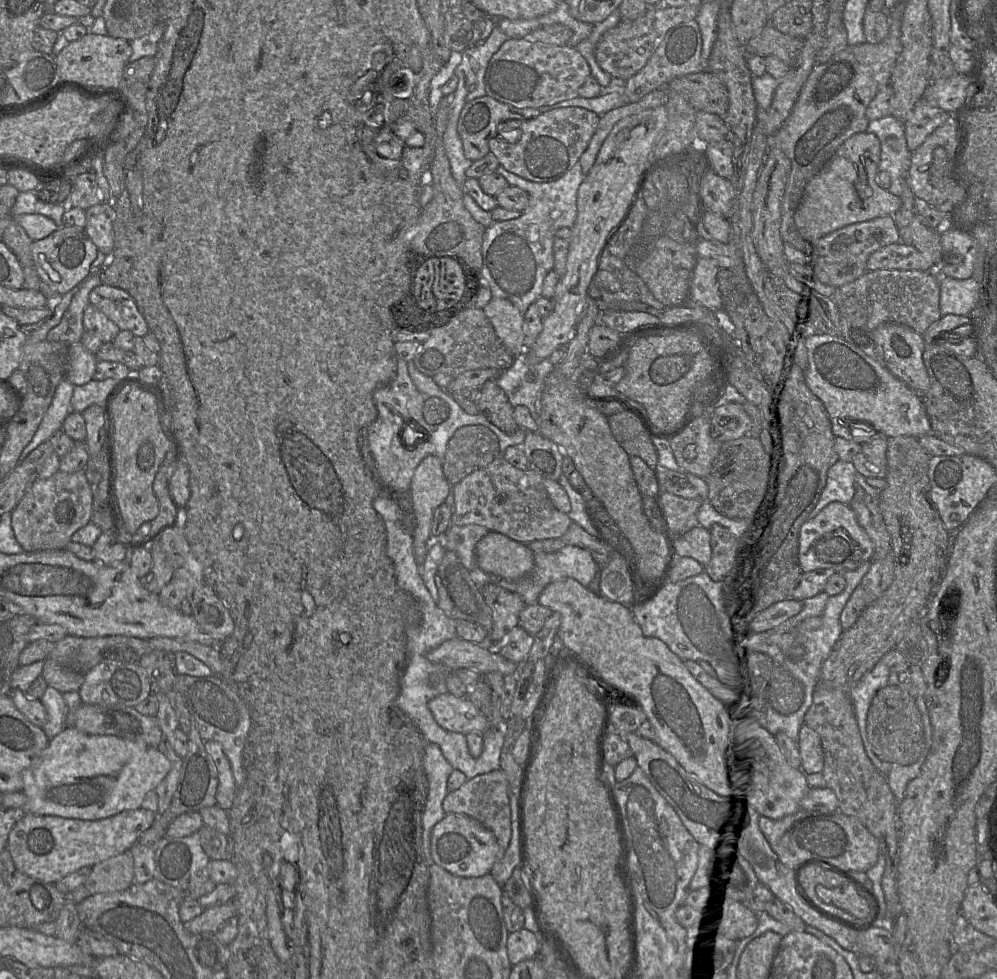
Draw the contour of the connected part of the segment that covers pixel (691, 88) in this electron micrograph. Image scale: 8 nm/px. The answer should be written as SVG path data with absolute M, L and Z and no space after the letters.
M710 70L682 75L668 82L669 92L684 96L696 109L723 118L729 106L728 92Z

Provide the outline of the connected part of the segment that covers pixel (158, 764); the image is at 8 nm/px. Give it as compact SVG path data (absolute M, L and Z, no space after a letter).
M66 726L49 740L35 763L23 772L23 790L26 802L23 814L60 816L68 819L100 820L122 811L141 807L148 792L156 788L171 769L169 759L157 747L130 741L115 735L86 734Z

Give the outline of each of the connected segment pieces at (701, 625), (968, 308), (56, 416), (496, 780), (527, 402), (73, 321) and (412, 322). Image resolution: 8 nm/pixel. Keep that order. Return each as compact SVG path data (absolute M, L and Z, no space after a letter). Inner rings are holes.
M864 561L856 569L843 573L845 589L838 595L829 596L825 591L802 601L801 611L785 621L776 632L768 636L753 636L739 631L727 611L723 584L715 581L704 569L700 574L676 583L668 583L651 601L631 608L632 614L643 634L662 640L670 650L683 661L708 661L717 670L718 677L728 686L736 700L736 709L747 720L753 722L762 732L773 740L778 735L786 735L797 743L799 731L804 724L804 716L813 702L813 693L818 683L819 673L833 647L840 639L843 628L840 615L853 591L861 584L869 571L871 561ZM820 616L822 625L806 634L806 652L800 661L790 660L779 648L779 636L795 630L809 617Z
M941 276L939 286L942 316L947 314L970 316L978 300L978 281L973 276L963 280Z
M63 379L59 383L37 432L22 451L18 463L23 462L40 444L49 440L58 430L62 429L66 417L74 412L71 405L73 392L74 385L68 379Z
M499 769L467 780L459 789L447 794L443 801L443 810L446 814L465 814L493 832L499 849L490 875L498 877L502 872L502 859L512 835L510 783L505 773Z
M526 349L514 356L512 366L499 372L495 382L505 392L512 407L527 407L538 425L544 381L554 367L548 359L540 360L530 349Z
M99 273L88 274L87 278L80 284L80 289L73 296L71 304L64 313L59 325L48 333L48 341L66 342L69 344L81 342L85 331L83 315L86 306L90 304L90 292L101 284Z
M470 286L466 287L463 296L456 305L435 312L420 308L414 297L409 294L392 308L395 328L405 329L410 332L425 332L442 327L468 307L470 300L478 289L479 287L472 291Z

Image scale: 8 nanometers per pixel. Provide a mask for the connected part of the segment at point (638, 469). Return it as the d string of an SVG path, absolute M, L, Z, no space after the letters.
M629 456L629 460L635 481L642 496L644 512L652 526L657 529L660 521L656 513L658 488L655 470L649 467L640 457Z

